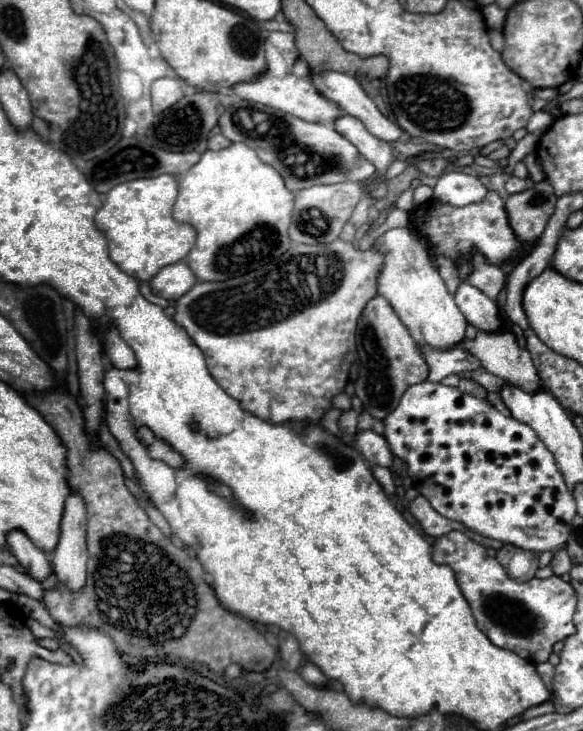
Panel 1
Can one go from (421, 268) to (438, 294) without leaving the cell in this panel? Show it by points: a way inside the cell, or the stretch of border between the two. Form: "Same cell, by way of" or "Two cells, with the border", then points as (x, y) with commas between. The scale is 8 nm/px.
Same cell, by way of (430, 279)

